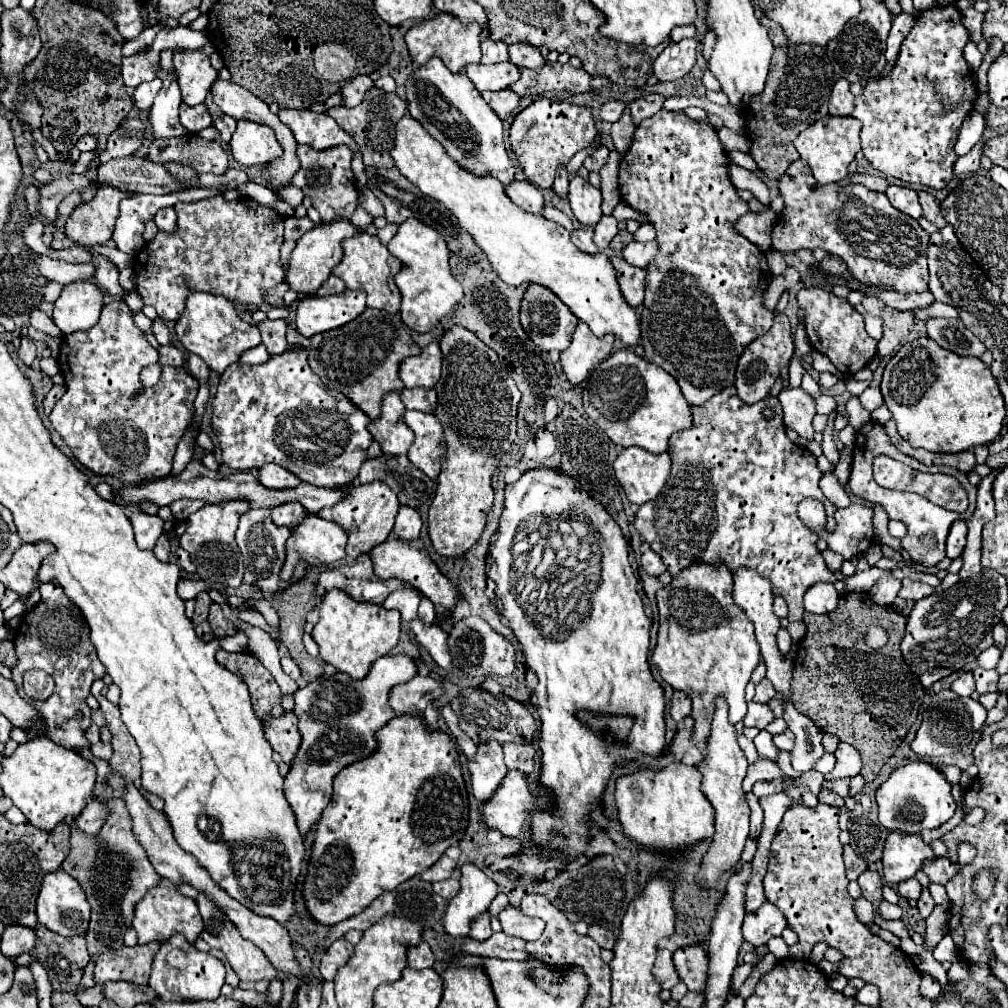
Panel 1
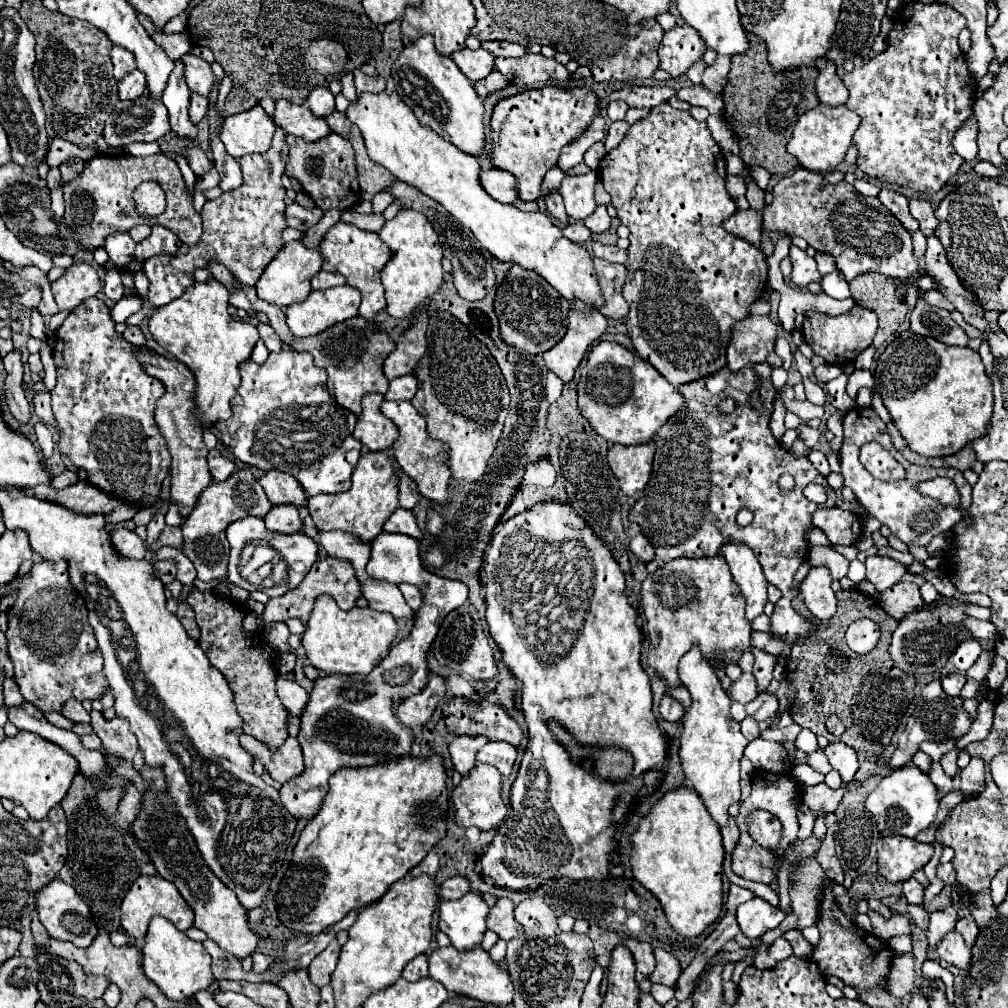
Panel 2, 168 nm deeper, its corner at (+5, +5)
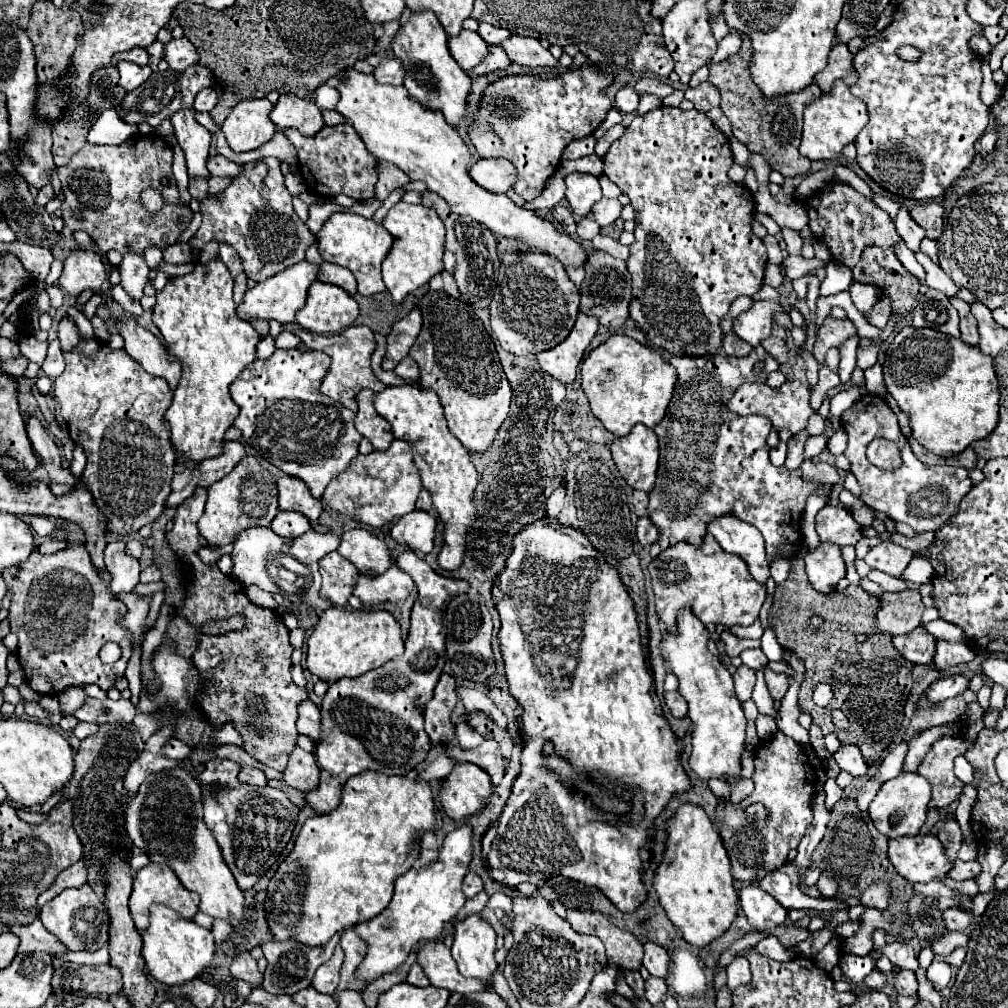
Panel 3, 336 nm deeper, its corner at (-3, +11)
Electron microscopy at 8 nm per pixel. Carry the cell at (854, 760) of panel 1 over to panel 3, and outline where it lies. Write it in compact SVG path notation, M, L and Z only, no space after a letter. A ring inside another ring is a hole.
M850 744L840 746L840 750L834 754L834 760L838 762L838 766L844 772L848 772L852 776L864 776L866 770L868 770L868 766L866 766L860 750L856 746L850 746Z

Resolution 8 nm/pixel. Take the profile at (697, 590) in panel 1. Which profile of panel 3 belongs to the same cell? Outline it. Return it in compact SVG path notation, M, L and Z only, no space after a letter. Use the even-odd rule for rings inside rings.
M710 534L704 536L698 548L688 542L678 542L662 550L648 564L648 572L652 576L658 618L668 630L674 628L676 614L680 606L686 604L692 606L692 612L702 620L702 624L724 624L726 628L736 624L750 626L758 618L766 598L766 586L750 576L746 562L736 554L724 552Z

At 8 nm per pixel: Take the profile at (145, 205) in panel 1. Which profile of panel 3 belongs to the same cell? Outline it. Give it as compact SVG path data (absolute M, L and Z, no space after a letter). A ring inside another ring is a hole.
M124 254L118 272L120 272L120 286L126 290L126 294L132 300L140 300L144 296L142 290L148 282L148 272L150 272L144 256L138 258L138 254Z

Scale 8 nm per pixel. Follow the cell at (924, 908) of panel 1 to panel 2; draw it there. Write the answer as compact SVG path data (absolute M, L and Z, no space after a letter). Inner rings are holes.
M910 904L908 906L908 914L912 916L914 924L922 930L928 928L928 920L930 920L930 912L926 912L926 908L922 904Z

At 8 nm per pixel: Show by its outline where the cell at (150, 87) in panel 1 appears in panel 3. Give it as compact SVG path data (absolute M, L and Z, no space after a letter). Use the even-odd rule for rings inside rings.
M118 62L116 68L120 72L120 82L128 92L136 90L152 74L150 66L138 66L138 64L132 64L132 62Z

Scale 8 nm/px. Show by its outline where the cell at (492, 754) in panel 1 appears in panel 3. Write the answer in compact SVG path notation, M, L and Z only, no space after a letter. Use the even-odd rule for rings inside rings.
M466 720L456 726L456 736L458 736L458 742L462 748L474 748L484 742L484 738L476 730L472 730Z

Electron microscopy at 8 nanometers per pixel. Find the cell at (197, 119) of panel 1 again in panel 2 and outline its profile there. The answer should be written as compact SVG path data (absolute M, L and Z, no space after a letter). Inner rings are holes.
M192 96L192 104L190 104L190 120L194 124L198 124L208 112L208 100L204 96Z

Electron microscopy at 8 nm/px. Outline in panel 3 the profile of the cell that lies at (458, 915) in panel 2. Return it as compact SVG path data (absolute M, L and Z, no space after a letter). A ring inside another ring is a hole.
M472 914L462 922L454 922L456 934L452 944L452 956L458 970L466 978L480 980L486 988L492 986L494 972L498 968L494 960L496 932L488 922L482 922L480 914Z

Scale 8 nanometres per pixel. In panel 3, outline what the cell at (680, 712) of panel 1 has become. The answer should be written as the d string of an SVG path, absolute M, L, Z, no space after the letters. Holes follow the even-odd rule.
M666 692L664 700L666 700L666 706L670 708L674 718L684 718L688 714L688 704L678 692Z

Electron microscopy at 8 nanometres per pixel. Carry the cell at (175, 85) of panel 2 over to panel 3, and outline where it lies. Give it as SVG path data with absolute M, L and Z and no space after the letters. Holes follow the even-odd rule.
M194 108L172 114L172 126L176 130L178 144L186 156L188 176L190 178L210 178L210 172L206 170L206 160L208 160L208 148L210 148L212 134L194 120Z

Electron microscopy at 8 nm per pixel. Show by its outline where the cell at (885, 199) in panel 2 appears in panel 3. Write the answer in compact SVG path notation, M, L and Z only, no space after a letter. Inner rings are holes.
M900 208L894 224L896 224L896 232L898 232L898 236L904 240L904 244L906 244L912 252L918 252L920 242L924 240L926 234L924 234L924 230L910 218L910 212L908 212L906 208Z

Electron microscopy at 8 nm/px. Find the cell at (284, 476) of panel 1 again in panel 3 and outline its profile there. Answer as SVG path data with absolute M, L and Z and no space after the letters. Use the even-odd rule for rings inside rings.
M290 476L278 478L278 494L280 494L280 510L300 512L312 524L318 520L318 516L324 510L320 500L310 496L310 492L306 490L306 484L302 480L296 480Z

